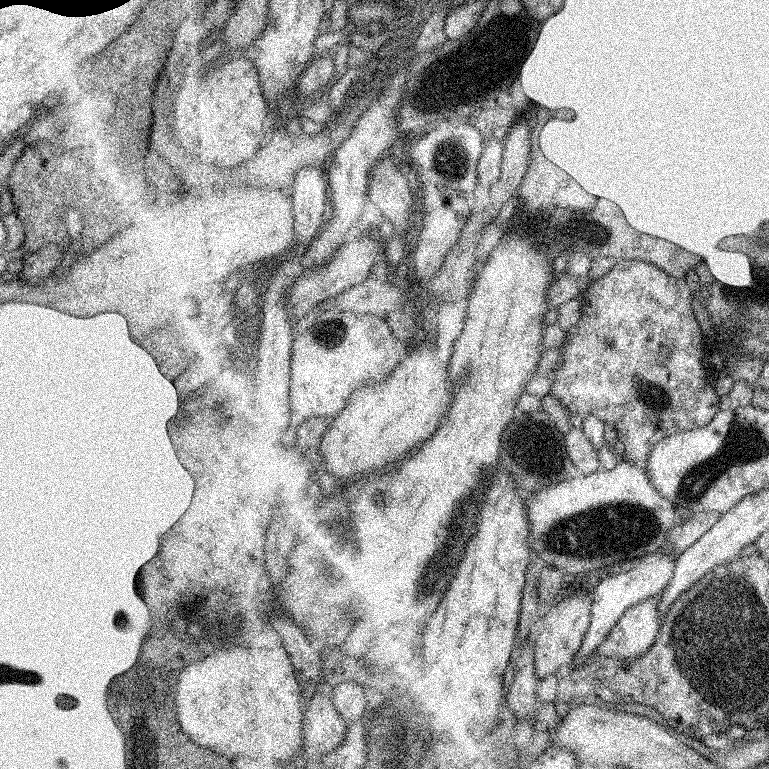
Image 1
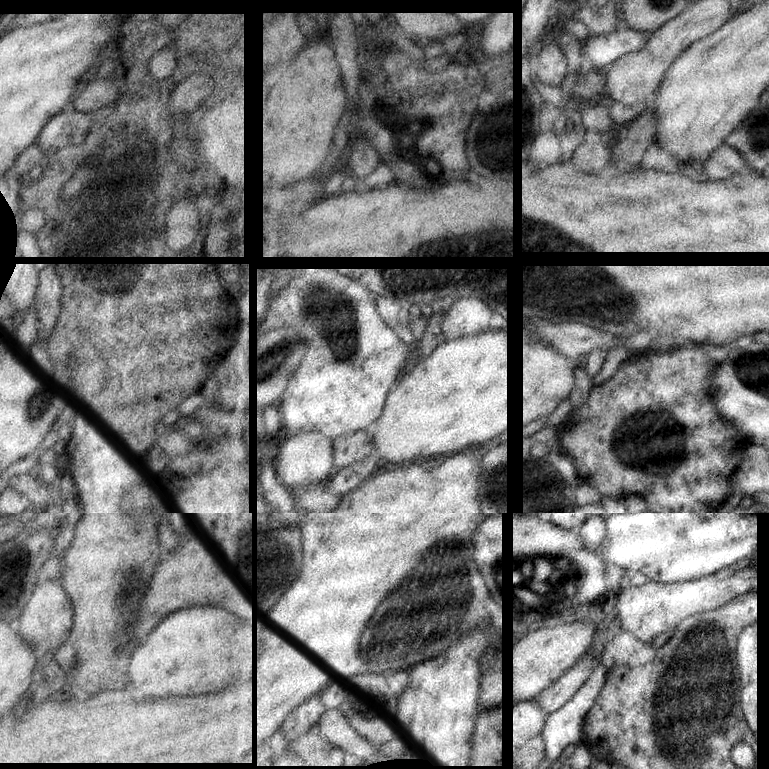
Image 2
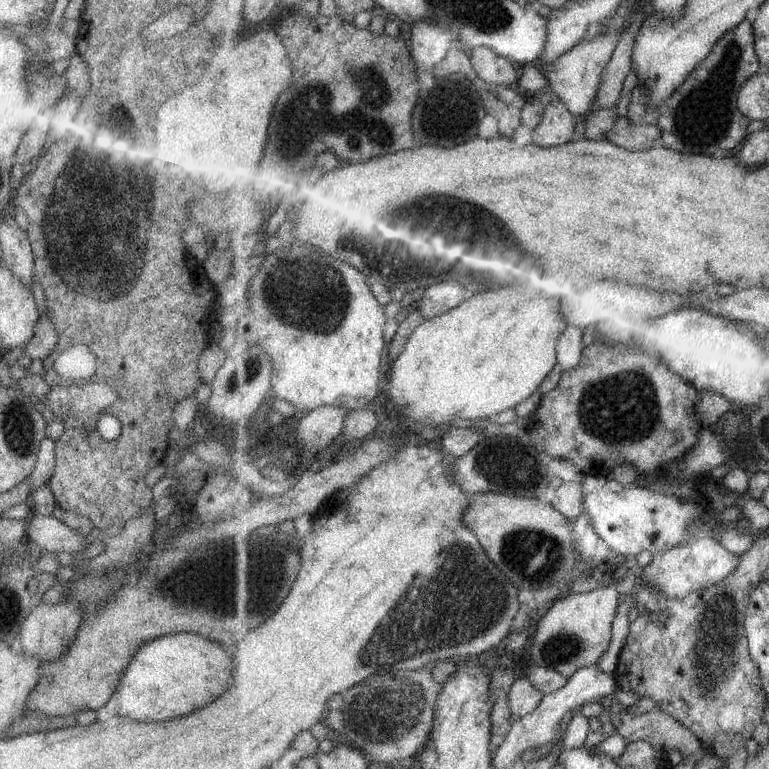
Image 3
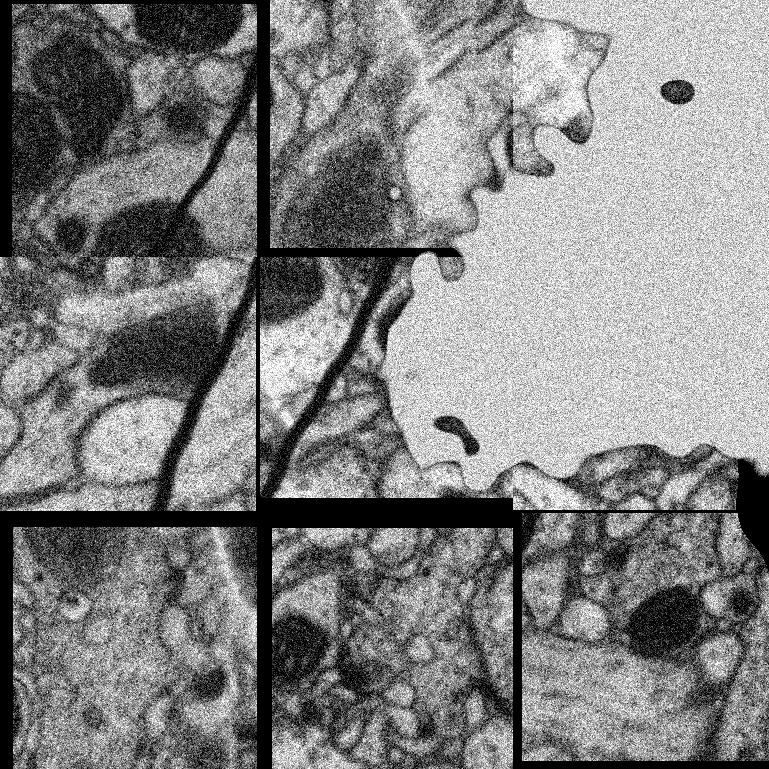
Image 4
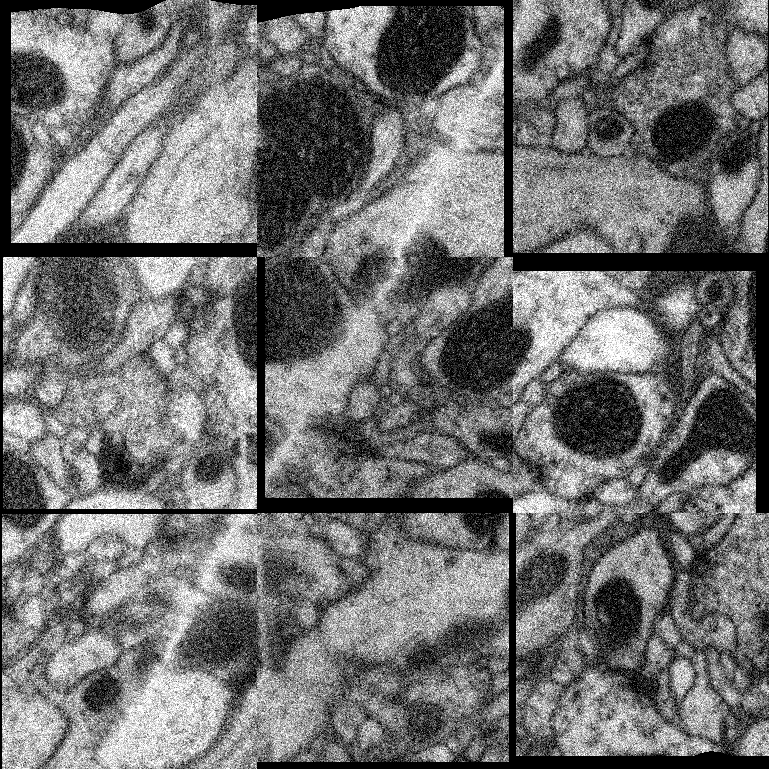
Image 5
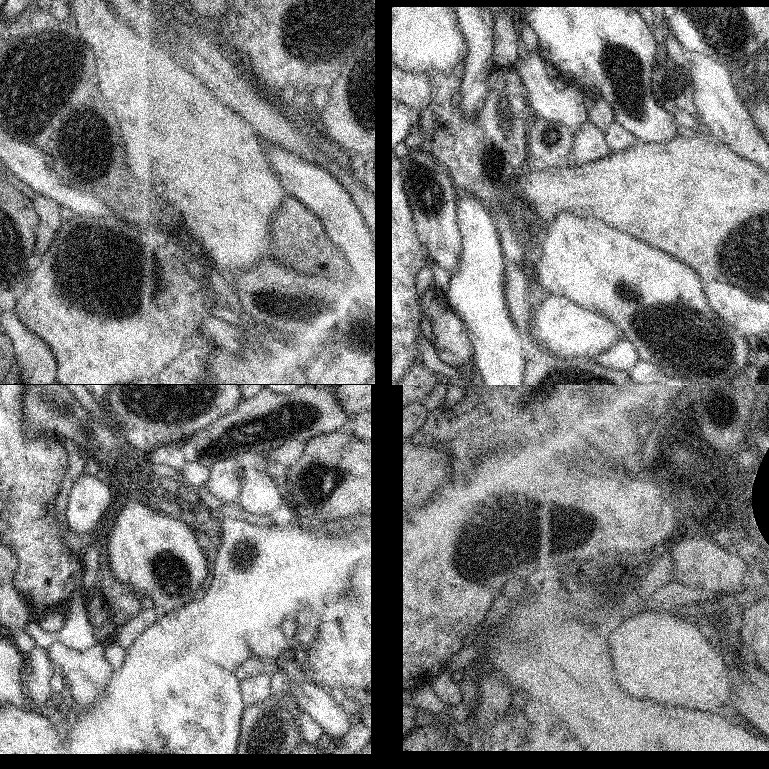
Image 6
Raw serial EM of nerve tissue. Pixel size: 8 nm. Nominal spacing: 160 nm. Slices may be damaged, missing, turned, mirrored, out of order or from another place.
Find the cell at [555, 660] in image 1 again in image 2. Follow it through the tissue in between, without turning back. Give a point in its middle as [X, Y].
[541, 658]

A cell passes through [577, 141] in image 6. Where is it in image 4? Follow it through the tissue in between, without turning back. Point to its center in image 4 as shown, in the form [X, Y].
[543, 584]

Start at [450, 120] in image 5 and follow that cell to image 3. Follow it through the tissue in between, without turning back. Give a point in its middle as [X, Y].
[496, 69]

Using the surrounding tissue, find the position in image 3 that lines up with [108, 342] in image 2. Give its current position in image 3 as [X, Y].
[107, 340]

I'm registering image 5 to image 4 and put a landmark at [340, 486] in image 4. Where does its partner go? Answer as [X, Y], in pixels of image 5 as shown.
[403, 525]

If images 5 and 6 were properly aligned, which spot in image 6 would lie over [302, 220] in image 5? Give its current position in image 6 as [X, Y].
[54, 164]

